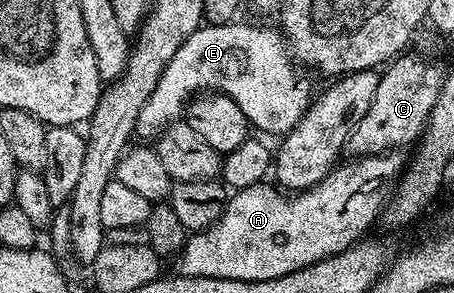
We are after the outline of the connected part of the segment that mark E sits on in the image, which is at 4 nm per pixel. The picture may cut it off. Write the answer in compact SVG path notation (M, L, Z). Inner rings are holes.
M233 21L231 23L214 23L202 25L186 41L182 41L182 49L170 57L162 77L158 77L158 85L154 85L154 93L142 105L142 113L138 113L135 134L141 140L155 141L165 131L170 123L175 123L185 114L186 104L197 92L223 93L229 95L240 106L242 113L253 128L256 127L265 136L283 137L304 116L309 104L314 98L314 91L308 88L308 83L300 79L296 83L296 67L290 48L281 32L275 26L251 27L248 23Z

